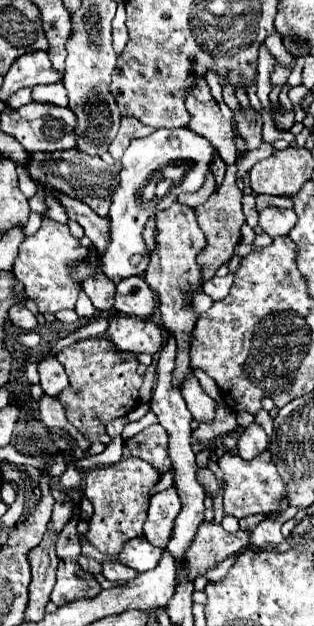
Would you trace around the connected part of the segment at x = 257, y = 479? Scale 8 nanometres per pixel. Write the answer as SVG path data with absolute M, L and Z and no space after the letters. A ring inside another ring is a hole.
M270 451L260 453L252 461L244 461L238 455L224 453L222 459L218 461L218 467L224 473L226 481L226 491L224 491L224 513L232 515L236 519L242 519L246 515L262 513L268 515L278 509L286 509L286 499L282 497L284 493L284 483L280 481L280 475L276 471L276 465L272 465L272 455Z

